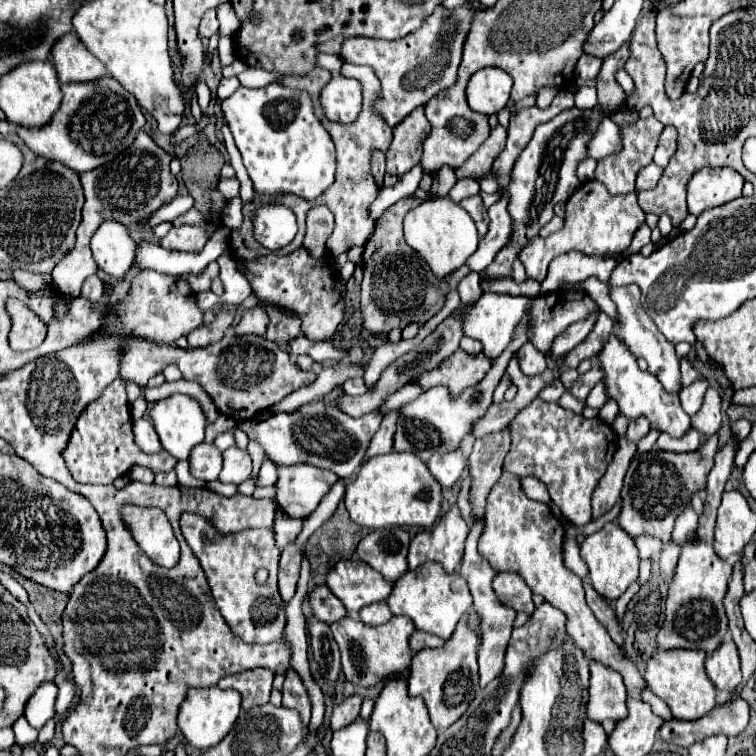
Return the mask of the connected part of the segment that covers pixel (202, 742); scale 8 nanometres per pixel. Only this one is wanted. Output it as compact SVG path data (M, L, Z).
M217 686L195 688L195 690L189 690L185 702L181 704L177 724L179 724L185 740L191 746L207 750L211 746L217 746L225 738L225 734L229 734L239 712L241 712L241 696L237 694L237 690L221 690Z

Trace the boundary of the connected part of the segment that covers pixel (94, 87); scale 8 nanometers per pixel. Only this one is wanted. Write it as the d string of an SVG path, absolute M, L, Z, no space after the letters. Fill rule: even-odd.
M105 76L95 82L63 84L61 90L63 102L47 126L35 130L15 124L11 126L35 154L47 160L57 160L75 170L77 174L89 172L113 160L119 152L127 150L133 144L135 134L145 124L145 116L133 94L129 94L121 84L113 82L111 76Z

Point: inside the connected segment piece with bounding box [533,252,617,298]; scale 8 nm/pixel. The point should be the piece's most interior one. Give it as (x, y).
(571, 268)

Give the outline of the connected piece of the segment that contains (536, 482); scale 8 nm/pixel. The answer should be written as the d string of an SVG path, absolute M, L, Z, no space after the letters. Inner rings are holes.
M525 476L525 478L521 480L521 486L523 486L523 490L525 490L525 494L527 494L529 498L539 500L539 502L545 502L545 504L549 504L549 502L551 502L549 492L547 492L547 486L545 486L539 478Z

